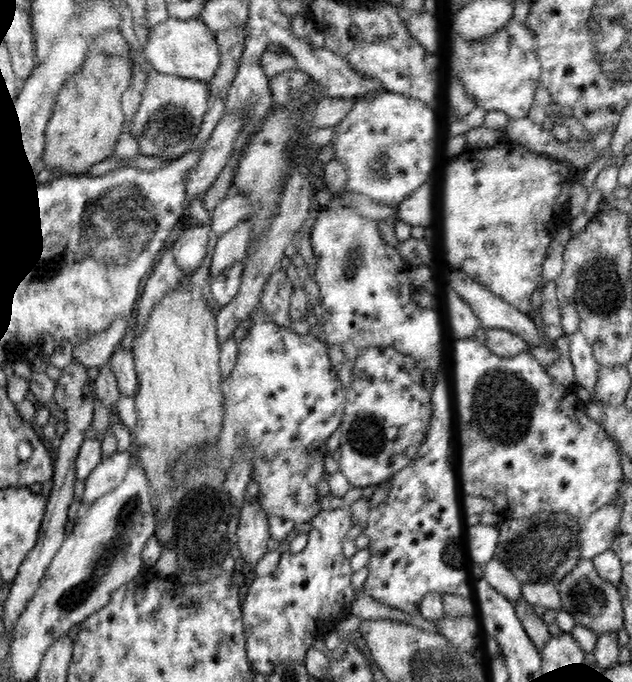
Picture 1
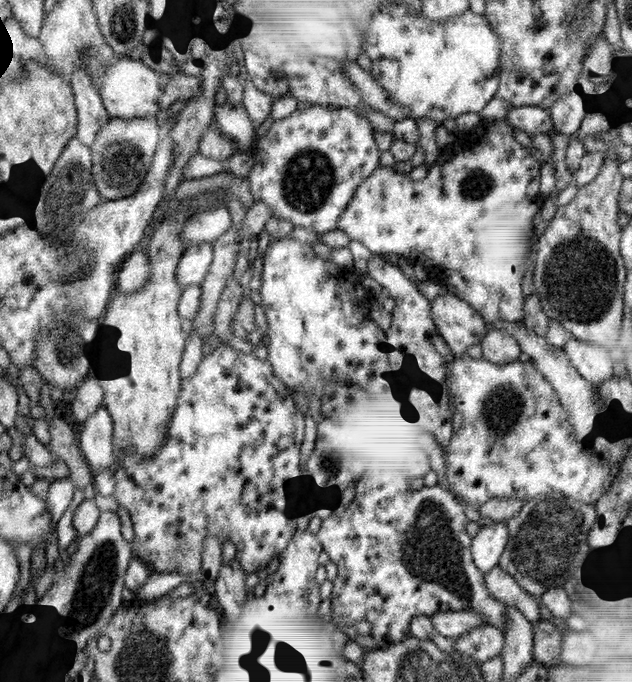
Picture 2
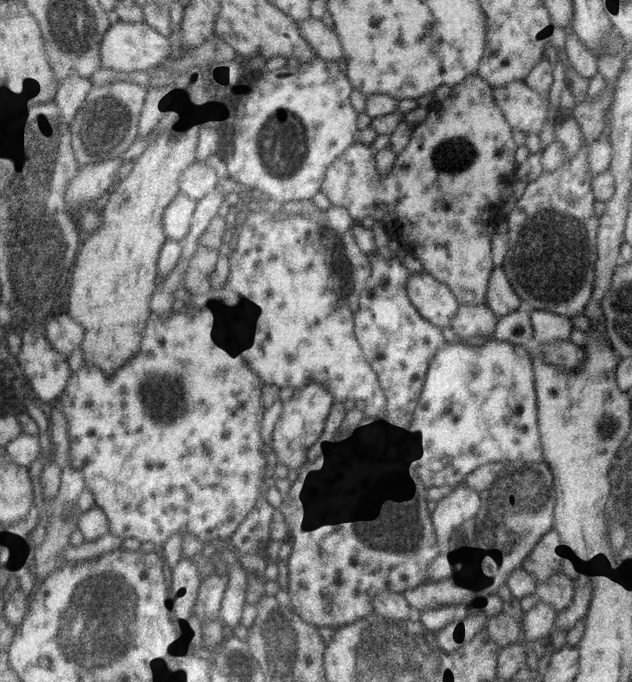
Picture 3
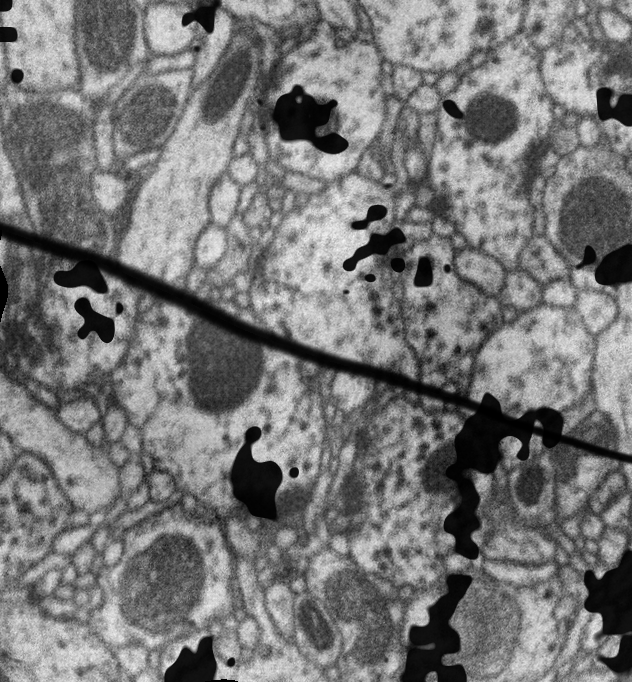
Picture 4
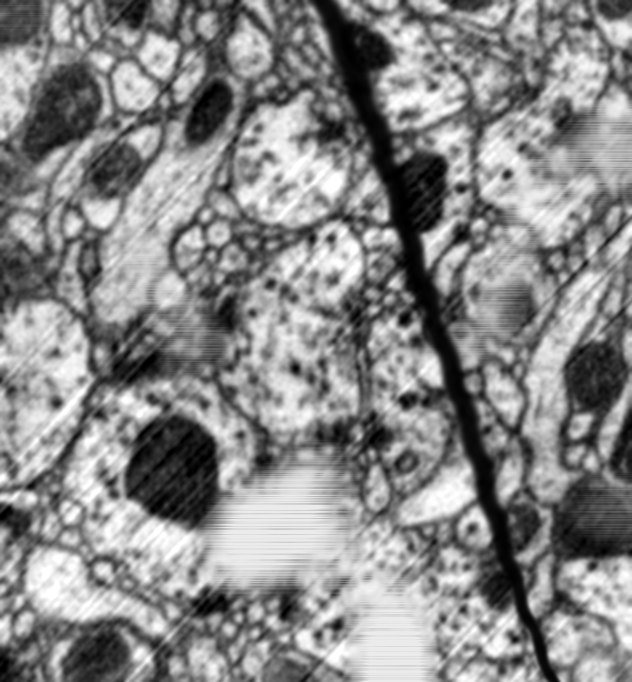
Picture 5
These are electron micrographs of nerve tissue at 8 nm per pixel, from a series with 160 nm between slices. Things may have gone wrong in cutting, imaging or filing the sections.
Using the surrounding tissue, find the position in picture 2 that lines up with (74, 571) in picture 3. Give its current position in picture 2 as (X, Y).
(120, 613)

